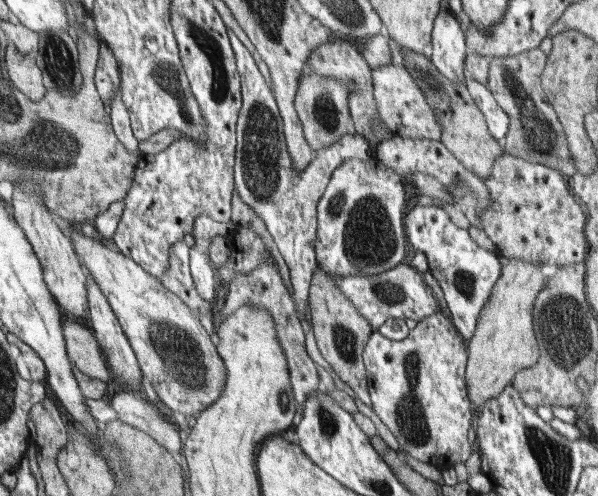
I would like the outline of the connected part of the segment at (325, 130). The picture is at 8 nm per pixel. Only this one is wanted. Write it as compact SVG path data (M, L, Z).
M307 71L300 80L298 91L294 100L295 108L302 122L305 138L313 152L320 151L326 146L336 143L343 135L357 133L348 105L349 86L337 79L319 76L313 71Z

